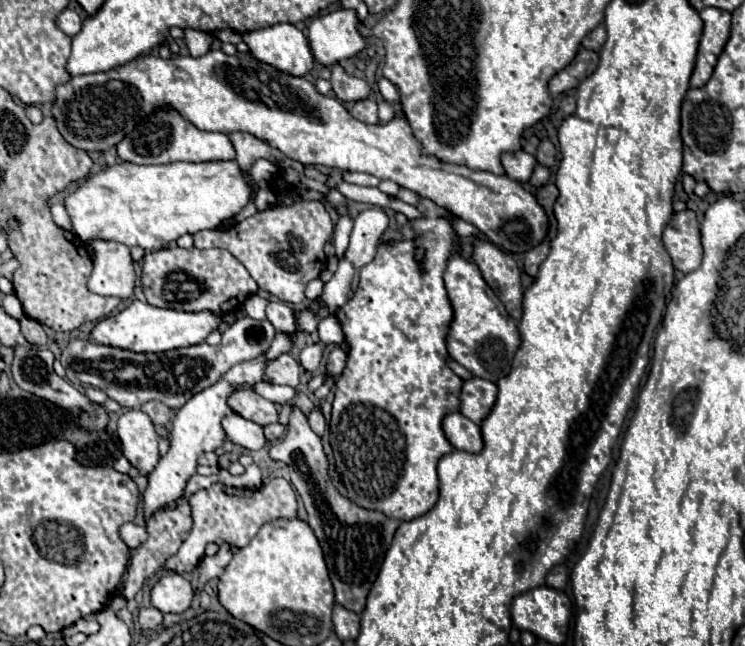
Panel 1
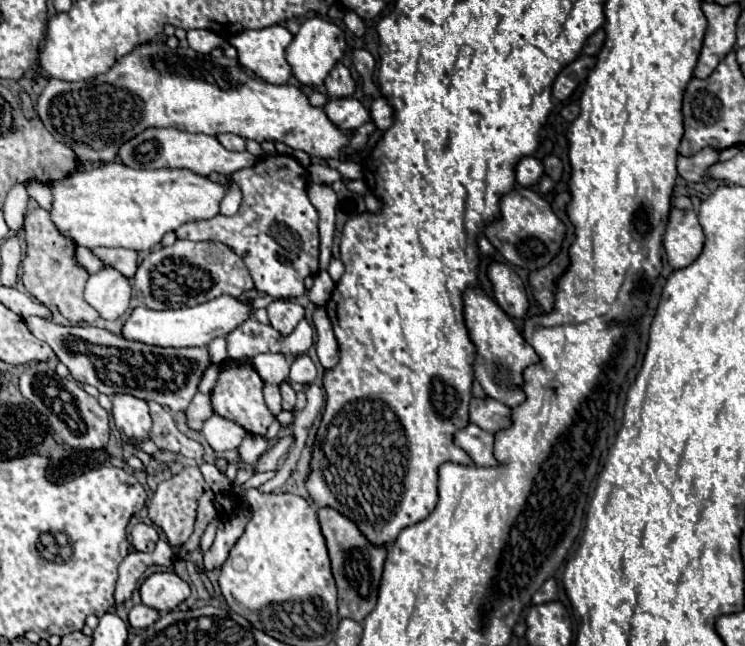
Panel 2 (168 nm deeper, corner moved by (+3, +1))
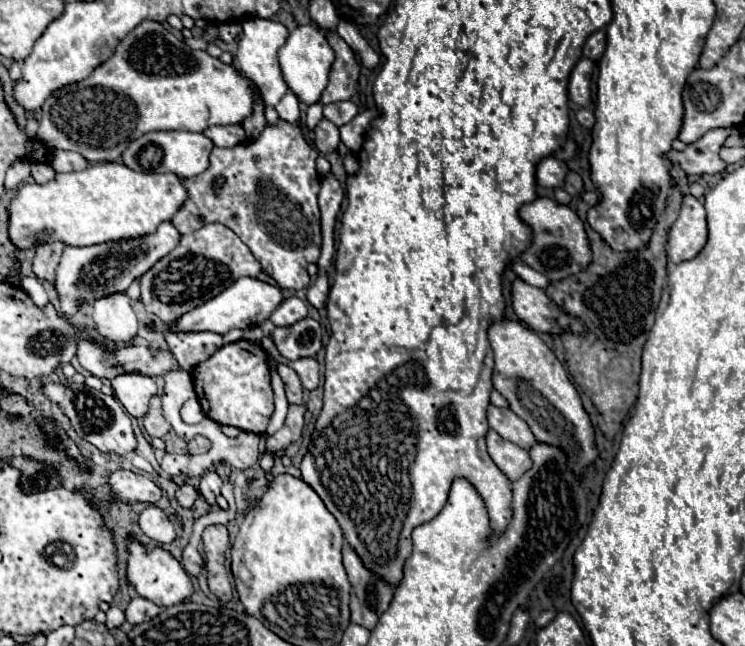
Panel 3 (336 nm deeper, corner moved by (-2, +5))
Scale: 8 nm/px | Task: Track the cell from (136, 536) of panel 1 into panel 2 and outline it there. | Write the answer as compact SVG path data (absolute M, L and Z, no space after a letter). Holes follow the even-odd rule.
M137 523L133 529L131 529L131 543L137 551L143 551L143 553L151 553L155 549L155 543L157 543L159 535L157 535L157 529L153 525L145 525L145 523Z

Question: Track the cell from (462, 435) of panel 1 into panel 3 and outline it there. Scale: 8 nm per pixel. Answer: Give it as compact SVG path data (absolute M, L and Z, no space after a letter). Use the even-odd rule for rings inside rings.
M490 431L488 433L486 443L488 443L490 457L506 473L506 477L510 481L520 479L522 473L526 473L532 467L532 459L530 459L528 451L524 451L518 445L514 445L512 441L502 439L496 431Z

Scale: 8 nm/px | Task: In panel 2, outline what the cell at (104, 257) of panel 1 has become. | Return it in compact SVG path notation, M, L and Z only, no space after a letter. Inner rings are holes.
M105 267L93 275L85 285L87 303L99 311L103 319L117 319L129 309L131 283L113 267Z

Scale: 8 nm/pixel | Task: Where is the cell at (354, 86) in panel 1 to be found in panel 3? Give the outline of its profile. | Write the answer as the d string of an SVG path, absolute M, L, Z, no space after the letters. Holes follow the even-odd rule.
M326 33L328 45L332 47L336 59L330 69L330 83L322 93L322 103L336 103L352 99L358 85L360 65L356 61L354 51L348 47L348 43L338 33Z

